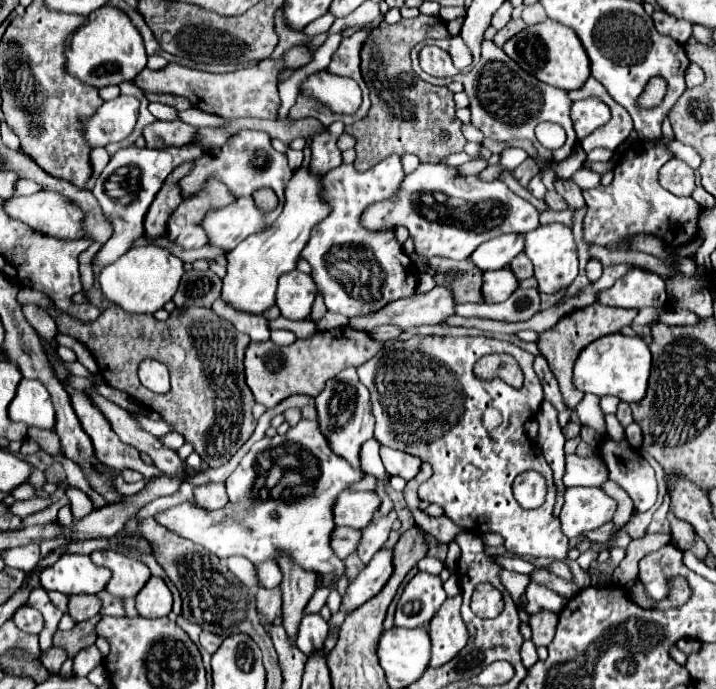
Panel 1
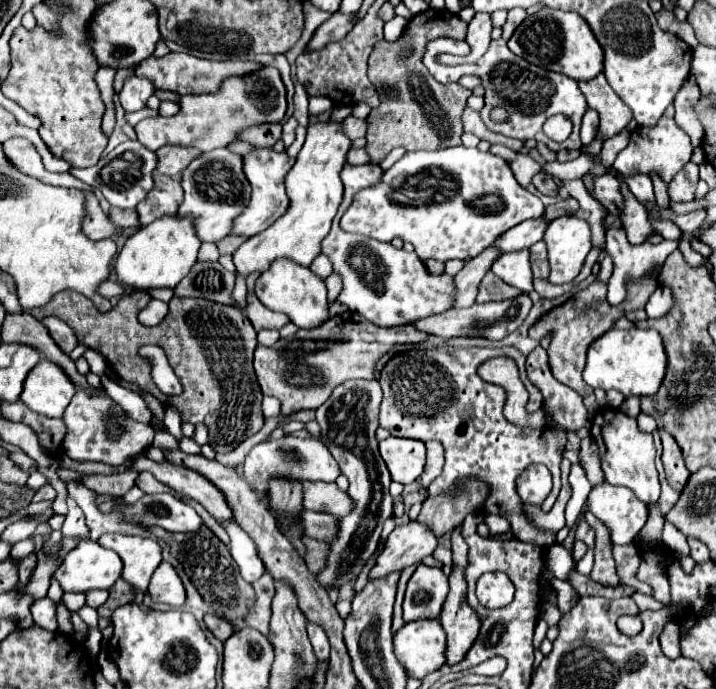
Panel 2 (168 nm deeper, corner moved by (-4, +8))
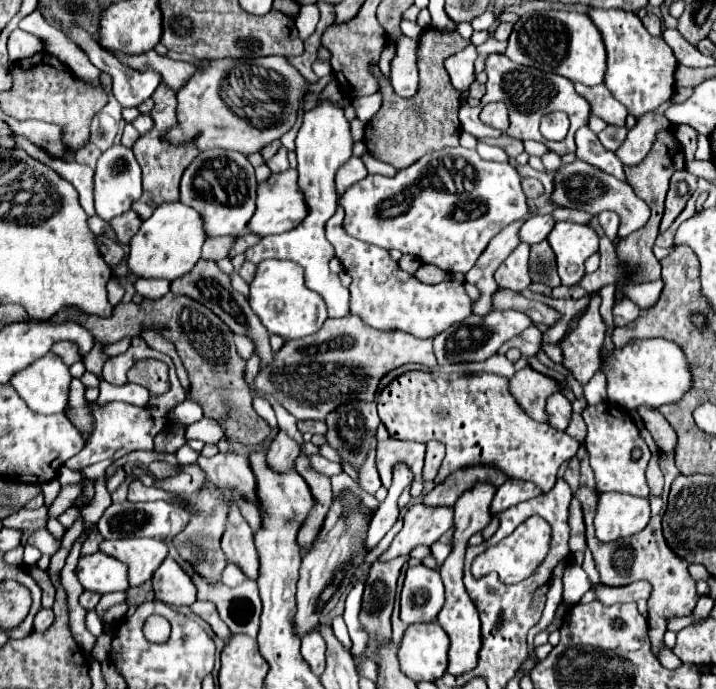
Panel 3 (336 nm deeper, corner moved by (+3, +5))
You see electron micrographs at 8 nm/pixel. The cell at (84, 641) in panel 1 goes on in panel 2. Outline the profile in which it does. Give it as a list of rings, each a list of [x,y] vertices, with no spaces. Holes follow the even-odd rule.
[[[117,580],[111,588],[111,596],[107,598],[107,602],[103,606],[99,606],[97,612],[99,612],[99,616],[109,618],[115,608],[119,608],[127,602],[133,602],[133,598],[135,598],[135,588],[131,584],[127,584],[125,580]]]

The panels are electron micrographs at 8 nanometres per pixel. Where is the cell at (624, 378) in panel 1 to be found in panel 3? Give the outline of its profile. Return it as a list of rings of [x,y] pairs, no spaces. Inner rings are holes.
[[[632,339],[622,349],[604,351],[600,371],[606,375],[608,401],[626,413],[638,407],[660,407],[678,401],[690,389],[690,371],[682,349],[666,339]]]

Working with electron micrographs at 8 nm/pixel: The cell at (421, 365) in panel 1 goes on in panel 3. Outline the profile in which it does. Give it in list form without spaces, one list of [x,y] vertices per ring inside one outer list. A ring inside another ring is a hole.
[[[406,371],[400,377],[392,379],[382,393],[378,395],[378,415],[382,425],[388,429],[392,439],[418,441],[426,443],[436,439],[446,445],[446,457],[442,467],[434,479],[434,483],[442,483],[450,473],[472,467],[472,465],[488,465],[494,467],[508,477],[532,481],[540,487],[542,493],[548,493],[556,483],[556,471],[562,461],[568,461],[576,455],[580,443],[564,431],[550,427],[548,423],[536,423],[530,419],[524,409],[518,405],[514,395],[510,393],[510,381],[506,377],[494,373],[454,373],[444,375],[438,371]]]

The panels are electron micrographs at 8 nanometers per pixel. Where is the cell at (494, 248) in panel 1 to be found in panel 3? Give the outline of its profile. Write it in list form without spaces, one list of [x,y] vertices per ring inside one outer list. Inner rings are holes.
[[[534,215],[520,227],[518,237],[520,237],[520,241],[524,241],[528,245],[536,245],[546,239],[546,235],[552,231],[552,227],[554,227],[552,215]]]

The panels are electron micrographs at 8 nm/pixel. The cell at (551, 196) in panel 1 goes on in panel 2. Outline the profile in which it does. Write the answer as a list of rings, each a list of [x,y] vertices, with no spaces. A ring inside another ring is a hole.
[[[535,174],[533,176],[533,186],[541,192],[541,194],[547,194],[547,196],[555,196],[557,194],[557,184],[551,176],[547,174]]]

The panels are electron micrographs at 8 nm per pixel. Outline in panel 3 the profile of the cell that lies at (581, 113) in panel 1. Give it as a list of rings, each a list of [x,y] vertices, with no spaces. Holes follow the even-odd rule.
[[[588,125],[580,127],[576,133],[576,157],[604,173],[614,175],[620,181],[626,181],[624,175],[624,167],[622,163],[618,163],[618,159],[614,159],[614,153],[604,149],[602,143],[598,141],[598,137],[588,129]]]

